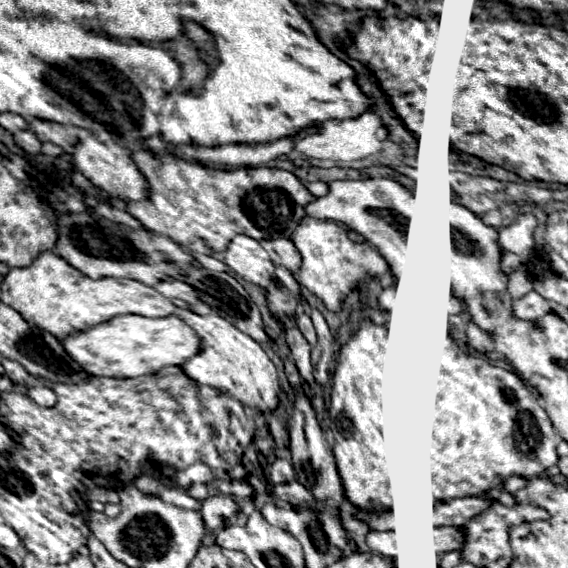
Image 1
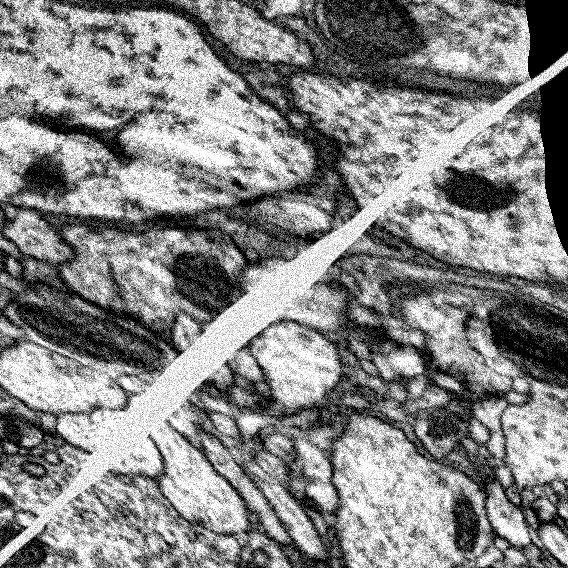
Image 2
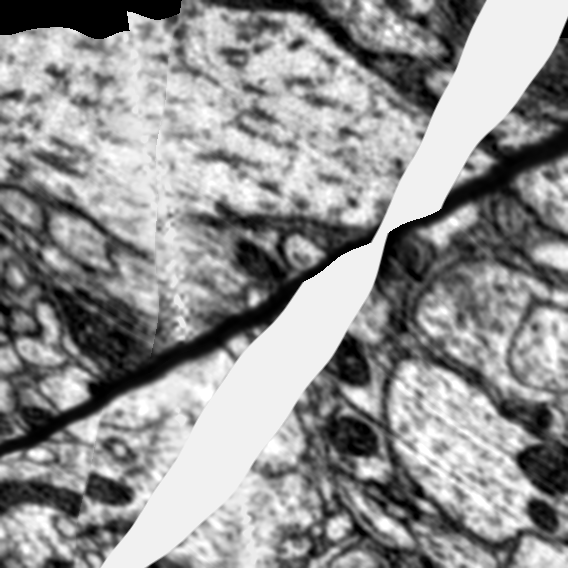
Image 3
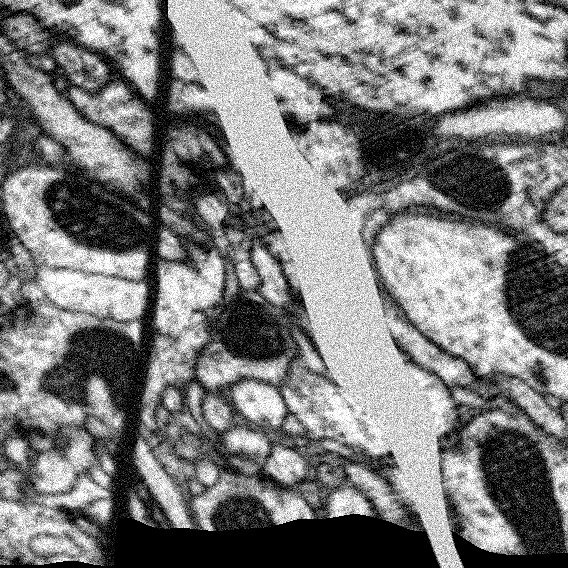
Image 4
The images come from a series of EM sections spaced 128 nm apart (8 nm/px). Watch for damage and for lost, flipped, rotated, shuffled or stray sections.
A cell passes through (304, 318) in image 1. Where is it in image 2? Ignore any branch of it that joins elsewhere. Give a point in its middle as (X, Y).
(279, 446)

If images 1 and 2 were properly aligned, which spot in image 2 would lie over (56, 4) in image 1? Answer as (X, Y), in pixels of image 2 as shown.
(15, 96)

